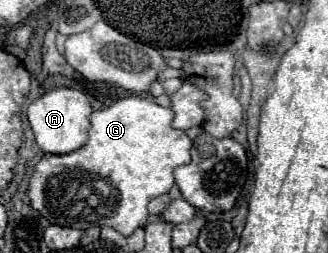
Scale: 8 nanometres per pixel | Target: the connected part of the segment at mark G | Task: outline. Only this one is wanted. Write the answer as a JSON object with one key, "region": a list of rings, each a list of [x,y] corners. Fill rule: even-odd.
{"region":[[[139,95],[93,111],[89,141],[81,149],[69,155],[45,155],[37,163],[29,185],[33,207],[55,225],[75,229],[109,225],[121,235],[131,235],[147,223],[147,203],[175,185],[173,169],[191,161],[193,141],[171,125],[173,117],[171,109]]]}

